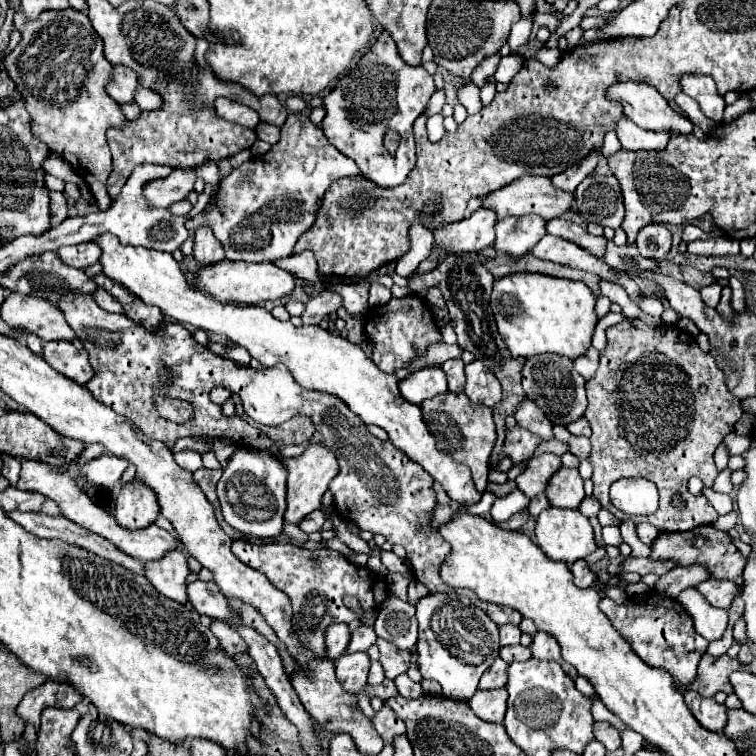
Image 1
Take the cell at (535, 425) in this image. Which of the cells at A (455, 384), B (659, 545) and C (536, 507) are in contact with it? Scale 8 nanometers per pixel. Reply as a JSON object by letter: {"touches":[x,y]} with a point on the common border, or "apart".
{"A":"apart","B":"apart","C":"apart"}

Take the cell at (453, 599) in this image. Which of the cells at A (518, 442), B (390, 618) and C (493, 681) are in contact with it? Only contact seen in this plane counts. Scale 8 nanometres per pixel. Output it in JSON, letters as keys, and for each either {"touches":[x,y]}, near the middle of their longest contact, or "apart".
{"A":"apart","B":{"touches":[416,624]},"C":{"touches":[485,670]}}

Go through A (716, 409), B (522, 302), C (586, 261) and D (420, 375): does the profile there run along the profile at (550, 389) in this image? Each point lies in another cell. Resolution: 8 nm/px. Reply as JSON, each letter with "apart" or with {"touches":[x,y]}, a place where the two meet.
{"A":{"touches":[586,397]},"B":{"touches":[550,353]},"C":"apart","D":"apart"}

